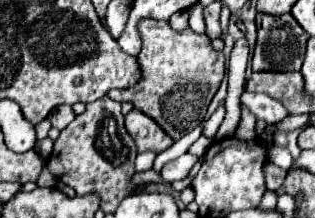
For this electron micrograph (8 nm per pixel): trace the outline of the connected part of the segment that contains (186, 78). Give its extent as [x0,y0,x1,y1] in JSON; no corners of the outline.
[108,19,224,141]

